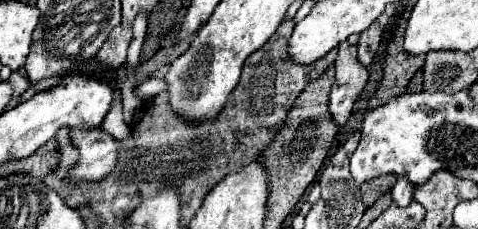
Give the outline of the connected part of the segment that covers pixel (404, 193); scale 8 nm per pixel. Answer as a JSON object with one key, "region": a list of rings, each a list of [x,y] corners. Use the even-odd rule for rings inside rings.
{"region":[[[399,175],[395,187],[391,189],[391,195],[393,195],[393,201],[395,201],[397,205],[405,207],[405,205],[409,205],[409,201],[413,199],[413,185],[407,181],[407,177]]]}

